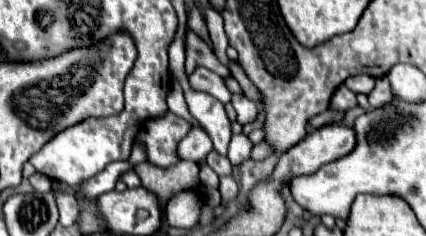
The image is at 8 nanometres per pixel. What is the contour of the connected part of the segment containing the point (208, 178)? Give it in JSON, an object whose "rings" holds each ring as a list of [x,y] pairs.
{"rings":[[[204,163],[202,165],[202,169],[200,169],[200,181],[204,183],[204,185],[208,185],[208,187],[212,187],[212,189],[218,189],[218,185],[220,185],[220,179],[218,179],[218,175]]]}

